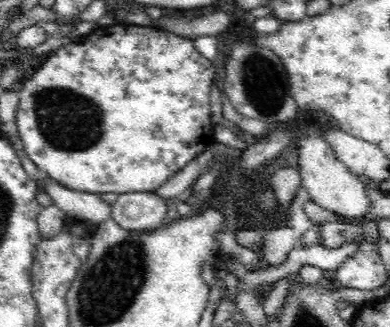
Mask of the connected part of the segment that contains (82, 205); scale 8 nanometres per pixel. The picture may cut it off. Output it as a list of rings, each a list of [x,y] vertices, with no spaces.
[[[40,170],[37,176],[39,176],[39,187],[43,187],[42,191],[51,196],[53,204],[63,210],[68,219],[97,225],[111,218],[111,204],[97,197],[95,193],[69,189]]]

